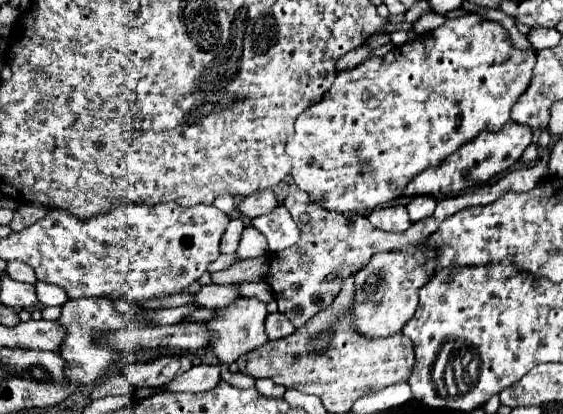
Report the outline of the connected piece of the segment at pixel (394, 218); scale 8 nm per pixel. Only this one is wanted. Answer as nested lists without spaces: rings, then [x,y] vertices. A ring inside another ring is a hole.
[[[393,205],[393,207],[383,207],[383,209],[373,209],[367,215],[369,223],[381,231],[405,231],[409,229],[411,221],[407,217],[407,209],[403,205]]]

